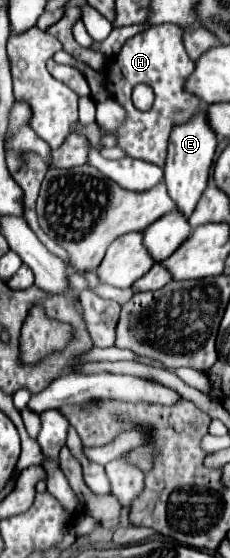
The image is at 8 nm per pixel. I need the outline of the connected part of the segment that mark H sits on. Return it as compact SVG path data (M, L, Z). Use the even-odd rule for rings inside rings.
M162 23L158 27L150 27L146 29L144 33L138 33L134 37L130 37L124 47L110 57L110 61L106 63L106 91L110 97L114 97L126 111L126 117L124 121L118 125L116 131L106 131L102 125L100 131L102 135L114 135L118 139L118 147L128 155L128 157L134 157L134 159L144 159L144 161L150 161L158 167L164 167L166 163L166 147L168 147L168 135L170 135L170 127L174 127L174 123L178 123L178 119L186 119L186 115L190 115L190 111L194 111L194 107L200 107L200 99L194 95L194 93L188 93L184 83L188 81L188 77L192 75L194 71L194 63L192 59L188 57L186 49L184 49L184 43L182 43L182 29L180 27L174 27L172 23ZM140 83L146 83L154 89L154 105L152 109L148 111L140 111L134 107L132 103L132 89Z

